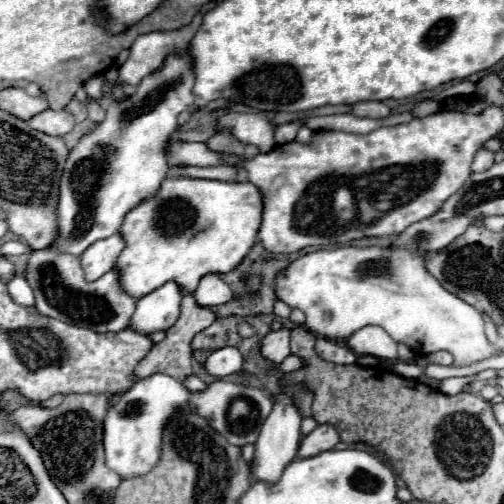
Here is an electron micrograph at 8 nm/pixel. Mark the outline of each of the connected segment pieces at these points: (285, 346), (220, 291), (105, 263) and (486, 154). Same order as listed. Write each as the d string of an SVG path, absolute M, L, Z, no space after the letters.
M280 328L280 330L270 330L260 344L260 352L266 360L280 364L286 356L290 356L290 330Z
M206 274L200 280L194 298L200 306L218 306L234 300L234 292L230 292L230 288L220 280L218 274Z
M116 232L114 236L108 236L108 238L102 238L102 240L94 242L80 256L86 280L98 280L108 270L112 270L116 260L118 260L118 256L120 256L120 252L122 252L122 248L124 248L122 232Z
M480 150L474 158L474 164L472 164L472 172L484 172L488 170L490 166L494 164L494 152L490 150Z

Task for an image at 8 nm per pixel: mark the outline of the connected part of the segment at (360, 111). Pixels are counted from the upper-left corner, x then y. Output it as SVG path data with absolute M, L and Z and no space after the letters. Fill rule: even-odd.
M362 102L362 104L354 104L350 114L358 118L386 118L390 116L390 108L384 106L382 102Z

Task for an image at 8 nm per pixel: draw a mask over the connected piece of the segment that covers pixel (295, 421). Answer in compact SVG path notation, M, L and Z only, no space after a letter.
M280 396L254 444L254 460L252 460L250 472L256 482L264 482L268 486L276 484L280 480L284 468L296 458L296 452L300 446L300 420L302 420L302 416L296 410L296 406L292 406L292 400L288 396Z

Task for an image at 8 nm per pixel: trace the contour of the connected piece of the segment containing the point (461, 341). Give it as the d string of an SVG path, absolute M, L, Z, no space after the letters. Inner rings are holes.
M338 246L316 250L304 254L280 270L274 278L274 292L278 300L290 308L298 308L306 314L306 328L310 332L332 338L346 340L352 332L362 326L376 324L384 328L396 342L402 342L412 348L416 354L432 354L438 350L448 350L454 356L454 366L470 366L474 362L492 358L498 354L496 348L490 348L490 342L484 332L484 320L474 306L450 294L424 266L424 258L408 248L380 248L380 246Z

